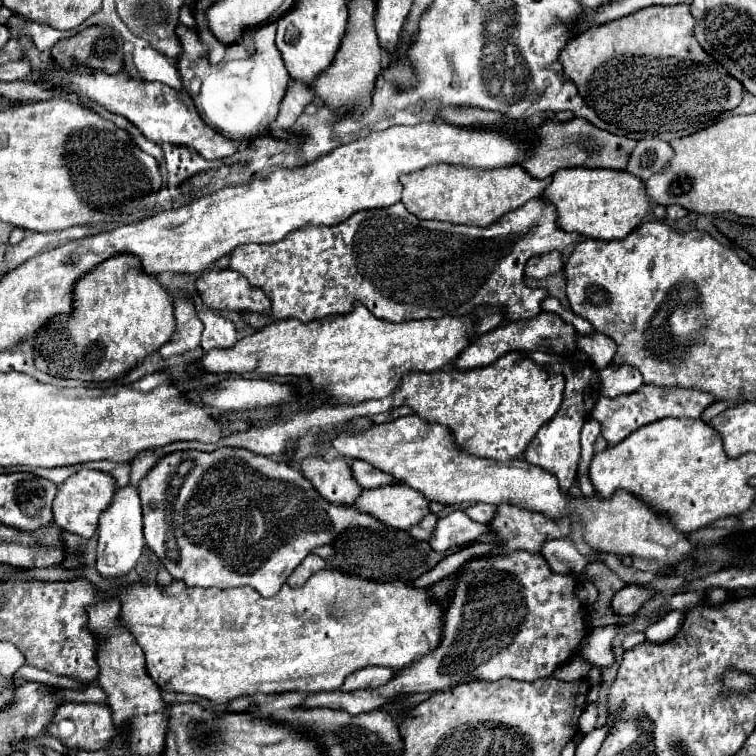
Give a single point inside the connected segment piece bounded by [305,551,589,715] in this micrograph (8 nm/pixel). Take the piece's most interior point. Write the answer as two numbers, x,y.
511,616

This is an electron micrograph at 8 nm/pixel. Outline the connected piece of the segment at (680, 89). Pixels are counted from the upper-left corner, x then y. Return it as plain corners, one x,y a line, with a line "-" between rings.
689,3
653,5
609,21
597,27
581,29
559,53
559,63
569,81
575,83
585,103
607,123
623,131
641,131
659,135
663,131
679,131
689,125
705,125
715,121
725,111
735,109
743,99
743,87
733,79
693,37
695,19

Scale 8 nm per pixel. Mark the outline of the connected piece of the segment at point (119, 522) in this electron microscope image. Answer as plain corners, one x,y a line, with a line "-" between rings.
133,487
117,489
113,503
105,509
99,523
99,547
97,547
97,573
107,579
125,577
139,561
145,547
141,501

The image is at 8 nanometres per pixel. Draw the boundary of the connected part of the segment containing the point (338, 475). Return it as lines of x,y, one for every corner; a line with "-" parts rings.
321,455
307,457
301,461
301,473
311,481
315,491
337,505
353,505
361,487
353,479
345,457
325,461

